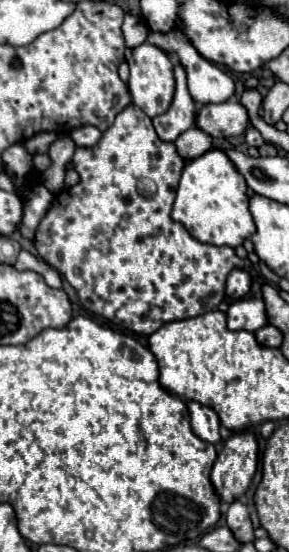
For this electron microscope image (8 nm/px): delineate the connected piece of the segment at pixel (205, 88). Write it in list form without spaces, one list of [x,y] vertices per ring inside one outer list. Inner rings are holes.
[[[175,29],[167,35],[163,33],[151,33],[149,43],[161,47],[167,53],[175,53],[179,57],[179,63],[185,65],[187,81],[191,97],[199,103],[223,103],[235,93],[233,79],[219,69],[215,63],[201,57],[193,45],[187,41],[181,29]]]

